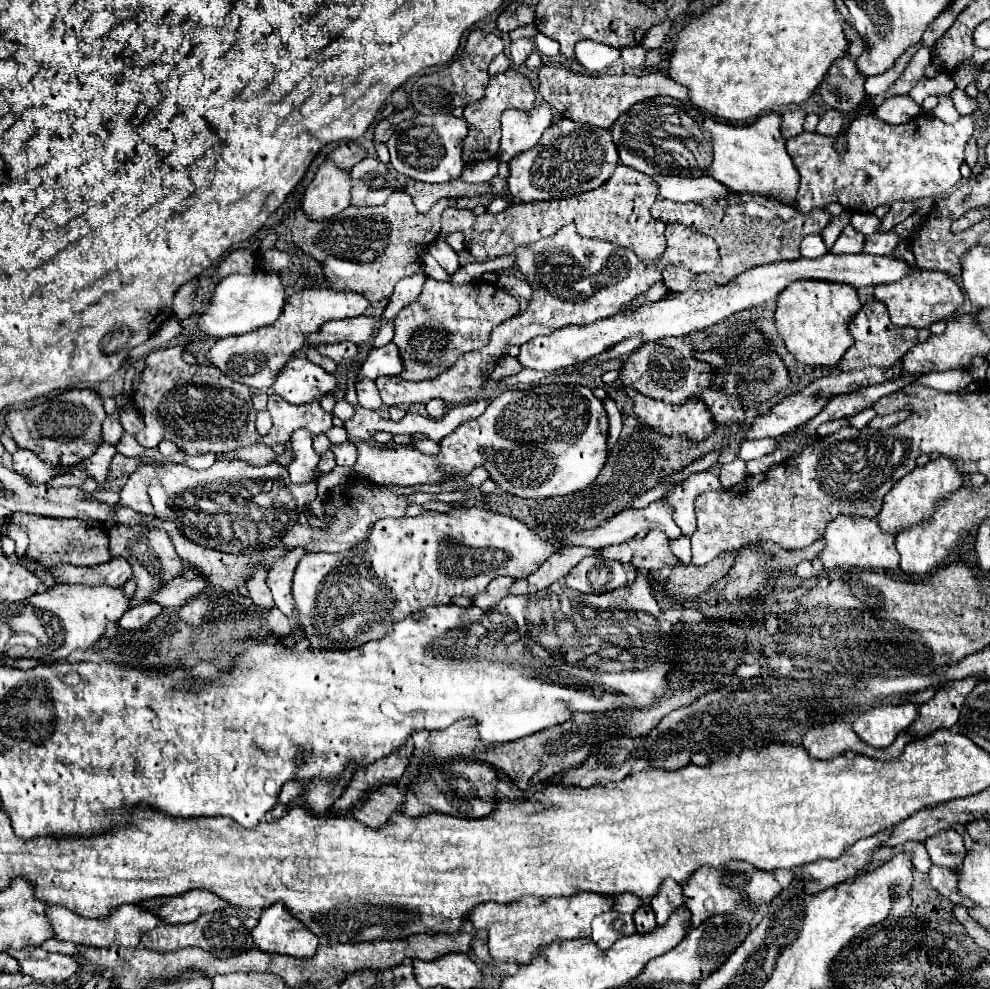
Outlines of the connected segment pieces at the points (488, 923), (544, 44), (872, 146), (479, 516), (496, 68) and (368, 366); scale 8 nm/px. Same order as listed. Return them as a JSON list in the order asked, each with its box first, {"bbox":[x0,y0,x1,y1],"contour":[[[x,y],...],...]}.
[{"bbox":[468,893,612,965],"contour":[[[578,893],[576,897],[568,897],[568,901],[564,901],[564,897],[552,901],[524,897],[524,901],[518,901],[516,905],[476,905],[470,911],[468,921],[474,931],[482,929],[488,933],[488,949],[492,959],[526,965],[540,945],[548,945],[556,939],[588,937],[592,919],[608,909],[612,909],[612,897],[600,897],[596,893]]]},{"bbox":[532,33,558,57],"contour":[[[536,33],[532,41],[534,41],[536,49],[538,49],[542,55],[548,55],[548,57],[552,57],[552,55],[558,55],[558,43],[556,43],[554,39],[546,37],[544,33]]]},{"bbox":[786,113,972,213],"contour":[[[922,113],[908,123],[890,125],[874,115],[858,115],[846,131],[846,149],[842,153],[834,147],[836,137],[804,131],[786,141],[786,149],[800,171],[796,207],[810,211],[836,201],[850,213],[872,213],[880,205],[944,195],[960,183],[964,145],[972,131],[972,117],[960,117],[954,125],[946,125]]]},{"bbox":[292,501,682,649],"contour":[[[660,501],[644,509],[626,509],[594,529],[568,531],[568,535],[556,541],[540,537],[514,517],[480,507],[462,507],[446,515],[380,519],[372,527],[370,537],[348,553],[320,551],[302,557],[292,581],[296,605],[292,621],[302,627],[304,635],[312,641],[312,649],[348,649],[384,637],[398,619],[402,621],[430,605],[450,603],[458,595],[474,597],[494,577],[528,577],[560,547],[584,545],[602,549],[624,543],[644,529],[660,529],[670,539],[682,535],[680,527],[672,521],[672,511],[668,505],[660,505]]]},{"bbox":[490,53,510,75],"contour":[[[500,53],[494,57],[494,61],[490,63],[490,75],[496,75],[496,73],[504,73],[506,69],[510,69],[510,59],[506,57],[506,53]]]},{"bbox":[356,343,402,383],"contour":[[[388,343],[380,349],[372,349],[360,369],[360,373],[356,375],[356,383],[364,381],[364,379],[378,379],[382,375],[398,375],[402,369],[400,365],[400,353],[396,349],[396,345]]]}]

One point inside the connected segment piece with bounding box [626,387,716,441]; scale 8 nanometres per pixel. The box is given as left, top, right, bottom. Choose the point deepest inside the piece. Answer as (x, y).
(690, 418)

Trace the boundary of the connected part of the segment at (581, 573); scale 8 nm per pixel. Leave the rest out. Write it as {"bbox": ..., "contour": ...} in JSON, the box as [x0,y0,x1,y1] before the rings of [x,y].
{"bbox":[566,555,626,595],"contour":[[[600,555],[584,557],[568,575],[566,575],[566,587],[576,589],[580,593],[594,593],[602,595],[620,587],[626,587],[626,571],[622,563],[608,561]]]}

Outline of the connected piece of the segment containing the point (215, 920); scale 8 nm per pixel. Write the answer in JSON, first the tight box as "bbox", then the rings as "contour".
{"bbox":[142,907,256,959],"contour":[[[228,907],[228,909],[222,909],[222,911],[204,913],[196,921],[184,923],[184,925],[162,923],[160,927],[142,935],[142,947],[152,949],[152,951],[160,951],[160,953],[168,953],[168,951],[178,951],[182,947],[194,945],[194,947],[200,947],[200,949],[212,953],[218,959],[226,959],[226,957],[240,955],[240,953],[254,947],[254,941],[252,941],[252,935],[250,935],[254,925],[256,925],[256,919],[252,919],[244,909]]]}

